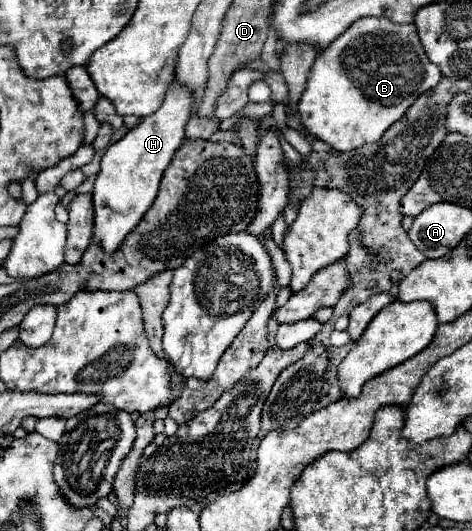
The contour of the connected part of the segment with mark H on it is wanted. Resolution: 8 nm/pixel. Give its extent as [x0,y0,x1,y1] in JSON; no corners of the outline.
[93,79,195,253]

